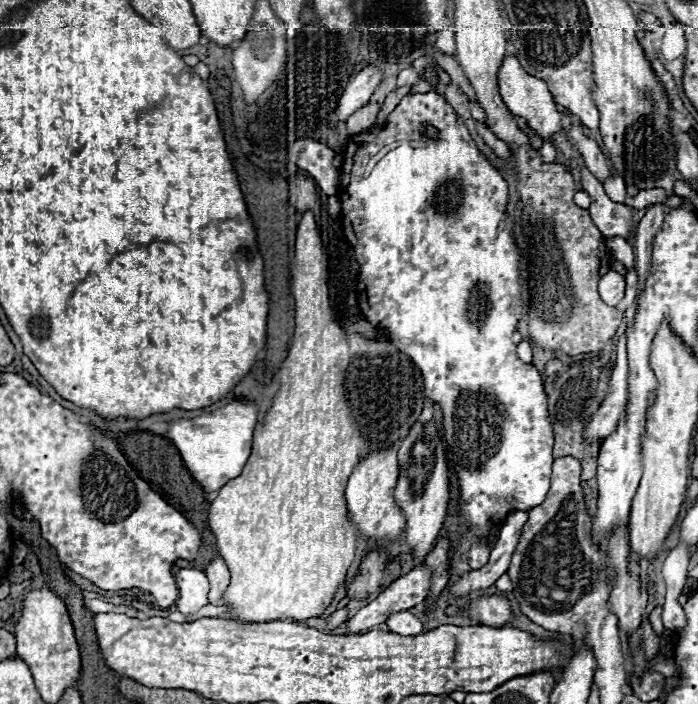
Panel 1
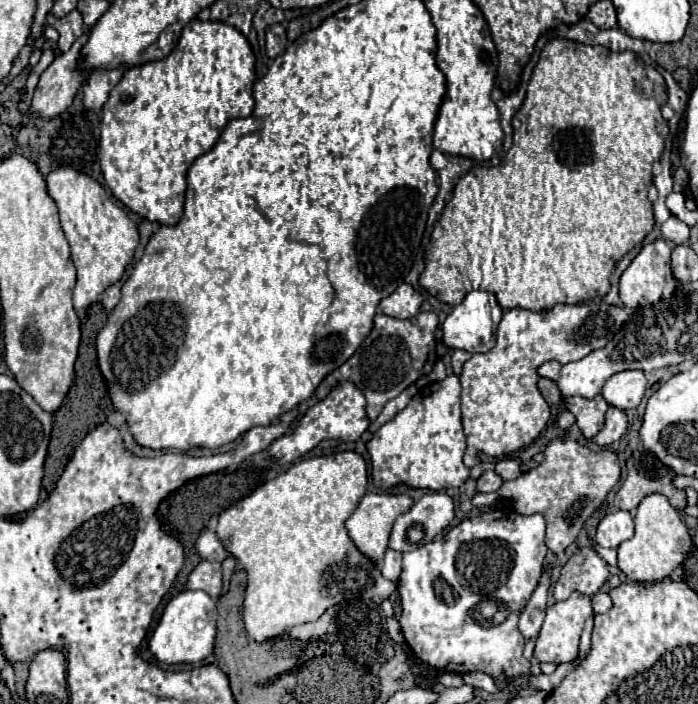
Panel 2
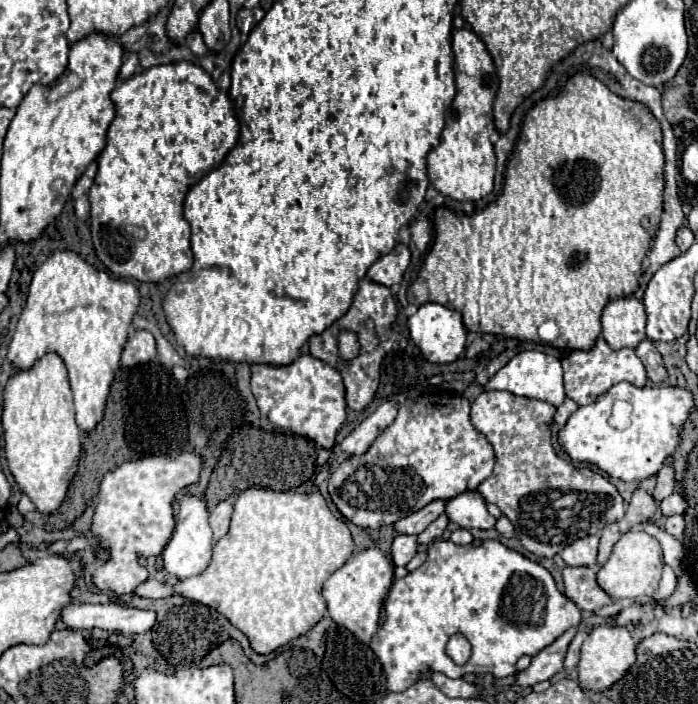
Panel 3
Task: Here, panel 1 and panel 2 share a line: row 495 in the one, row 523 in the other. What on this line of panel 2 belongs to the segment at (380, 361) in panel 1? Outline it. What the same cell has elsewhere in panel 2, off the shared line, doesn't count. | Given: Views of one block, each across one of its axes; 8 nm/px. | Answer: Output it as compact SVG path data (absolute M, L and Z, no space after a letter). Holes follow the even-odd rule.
M338 452L338 454L332 454L332 456L318 456L318 458L306 458L310 462L296 462L292 464L292 468L280 476L276 476L274 480L270 482L264 482L262 486L258 486L250 496L242 498L240 502L236 502L234 506L226 508L222 514L220 514L220 520L218 520L218 526L216 526L216 534L220 536L220 540L224 540L224 546L232 552L232 556L244 566L246 574L248 574L248 586L246 586L246 594L244 594L244 608L242 608L242 616L244 616L244 626L246 626L246 632L250 634L250 638L254 638L256 642L264 642L268 638L274 638L274 636L280 636L284 632L288 632L292 626L296 624L304 624L304 622L314 622L318 620L330 606L336 606L338 602L346 600L346 598L388 598L394 590L396 590L396 582L392 580L386 580L382 578L382 572L380 572L380 566L370 560L368 556L364 556L356 546L354 542L350 540L348 536L348 530L344 526L344 522L348 520L348 516L352 514L354 506L360 502L360 498L364 496L366 492L366 484L368 484L368 474L366 474L366 460L358 454L358 452Z

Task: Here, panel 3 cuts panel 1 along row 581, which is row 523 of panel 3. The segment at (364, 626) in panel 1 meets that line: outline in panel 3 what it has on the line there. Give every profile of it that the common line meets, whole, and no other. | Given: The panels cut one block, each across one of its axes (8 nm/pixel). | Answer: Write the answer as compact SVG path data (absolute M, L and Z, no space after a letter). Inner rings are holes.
M434 500L432 504L426 504L422 510L398 520L394 528L402 534L420 534L424 528L428 528L428 524L432 524L444 512L444 504L448 504L448 500Z

